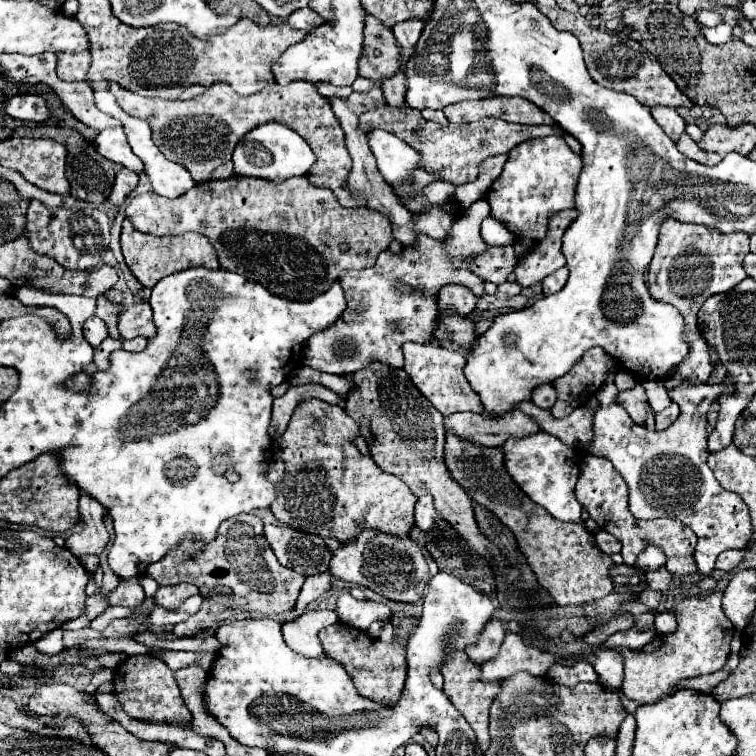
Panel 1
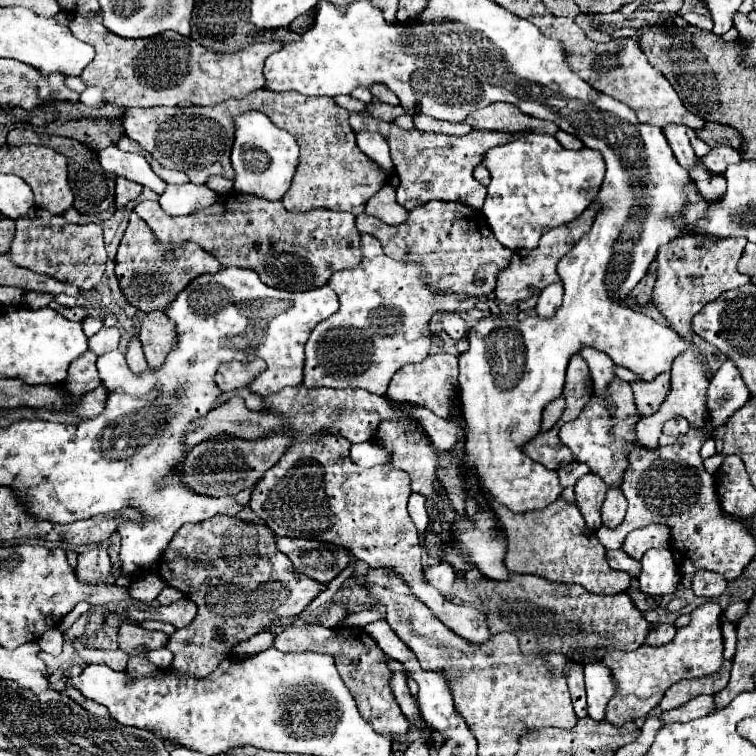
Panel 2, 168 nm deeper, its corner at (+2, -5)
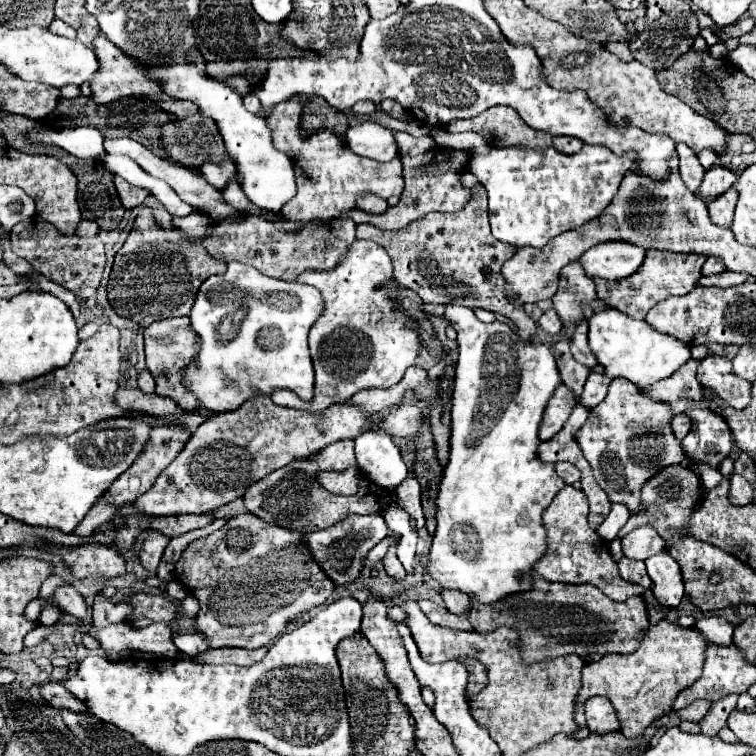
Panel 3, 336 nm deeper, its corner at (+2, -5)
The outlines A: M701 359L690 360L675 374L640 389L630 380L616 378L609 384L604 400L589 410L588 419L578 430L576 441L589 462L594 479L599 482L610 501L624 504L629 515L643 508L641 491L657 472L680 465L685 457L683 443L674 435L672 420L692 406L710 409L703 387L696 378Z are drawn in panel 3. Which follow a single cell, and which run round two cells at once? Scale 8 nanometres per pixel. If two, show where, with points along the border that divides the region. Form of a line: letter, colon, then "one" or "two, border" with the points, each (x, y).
A: two, border (644, 390), (651, 397), (663, 401), (675, 414)

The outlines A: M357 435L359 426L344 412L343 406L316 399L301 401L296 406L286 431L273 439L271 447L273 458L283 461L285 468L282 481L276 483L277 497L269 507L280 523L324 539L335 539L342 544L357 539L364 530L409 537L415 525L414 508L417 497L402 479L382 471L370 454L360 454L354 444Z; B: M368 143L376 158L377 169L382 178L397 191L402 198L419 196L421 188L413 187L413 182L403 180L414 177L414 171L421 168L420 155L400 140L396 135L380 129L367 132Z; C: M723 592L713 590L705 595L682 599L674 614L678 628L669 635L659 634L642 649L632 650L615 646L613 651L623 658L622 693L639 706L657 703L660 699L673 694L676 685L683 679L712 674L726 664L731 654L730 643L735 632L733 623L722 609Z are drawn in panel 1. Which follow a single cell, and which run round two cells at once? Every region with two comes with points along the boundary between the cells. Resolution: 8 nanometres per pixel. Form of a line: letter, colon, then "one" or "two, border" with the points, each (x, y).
A: one
B: one
C: one

